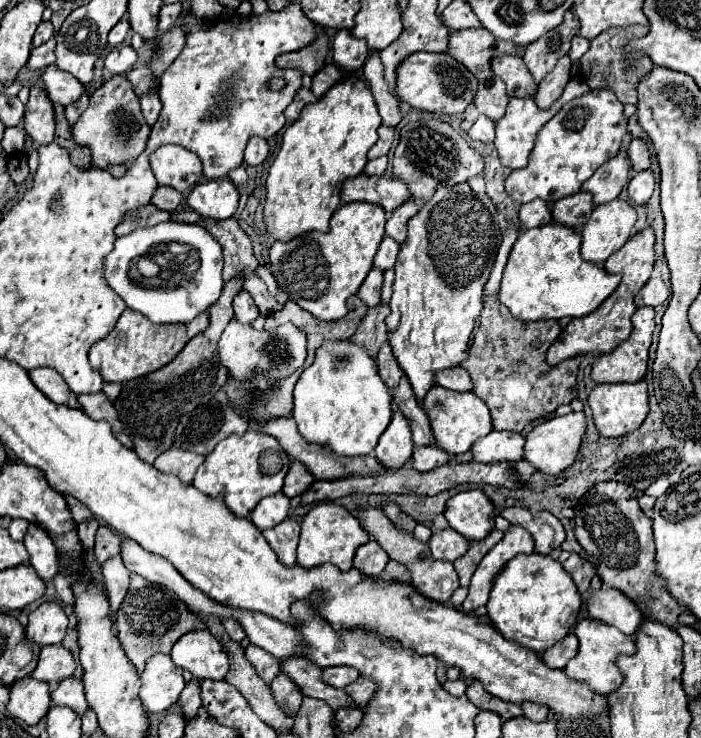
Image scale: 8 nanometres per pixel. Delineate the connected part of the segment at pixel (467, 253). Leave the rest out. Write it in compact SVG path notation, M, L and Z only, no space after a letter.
M468 183L438 189L432 199L418 211L418 215L414 215L408 223L408 239L400 247L394 293L390 299L392 313L386 319L386 325L392 353L400 369L410 379L420 407L424 395L436 385L436 373L448 367L458 367L464 359L468 359L470 337L482 311L484 285L494 267L500 241L502 231L498 223L496 205L486 193L476 195Z

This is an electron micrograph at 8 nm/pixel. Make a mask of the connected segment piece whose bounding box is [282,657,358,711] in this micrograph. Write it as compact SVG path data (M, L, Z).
M292 657L282 661L282 671L290 679L296 679L296 685L302 687L306 697L320 699L328 703L334 711L340 707L358 707L342 689L330 687L322 681L322 669L304 657Z

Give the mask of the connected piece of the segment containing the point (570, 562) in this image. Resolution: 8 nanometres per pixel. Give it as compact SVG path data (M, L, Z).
M572 553L572 555L564 561L564 569L572 575L574 583L578 585L578 591L580 591L580 593L586 593L588 587L590 587L592 577L596 575L596 567L594 567L590 561L582 559L580 555Z

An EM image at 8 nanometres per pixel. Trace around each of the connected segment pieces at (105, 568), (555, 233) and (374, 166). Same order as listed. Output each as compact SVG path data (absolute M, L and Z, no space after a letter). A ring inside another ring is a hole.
M116 555L116 557L108 559L108 563L102 565L102 575L104 575L104 585L106 585L106 591L108 591L112 613L116 613L116 607L122 603L122 599L128 591L130 571L124 567L122 557Z
M552 223L526 229L518 235L500 285L500 303L524 321L584 317L596 311L618 287L620 275L610 275L598 263L584 261L580 255L582 235L578 229Z
M376 157L376 159L368 161L368 165L364 167L364 173L366 175L382 175L386 171L386 163L388 163L386 157Z

